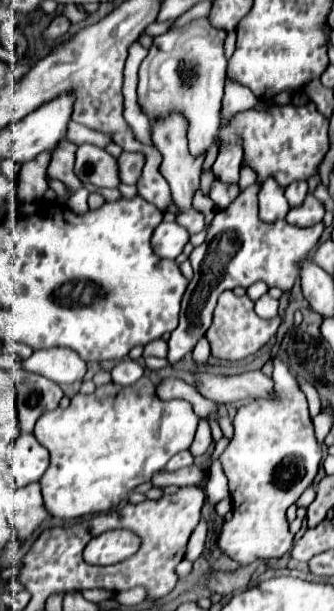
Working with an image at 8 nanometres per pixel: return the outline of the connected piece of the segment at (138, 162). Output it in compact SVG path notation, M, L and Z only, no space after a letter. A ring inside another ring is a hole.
M123 151L121 157L117 159L119 165L119 179L127 185L135 185L137 177L141 177L141 169L145 165L145 157L141 153L129 153Z

